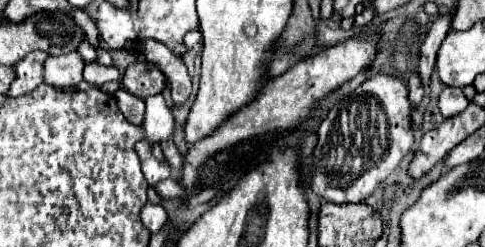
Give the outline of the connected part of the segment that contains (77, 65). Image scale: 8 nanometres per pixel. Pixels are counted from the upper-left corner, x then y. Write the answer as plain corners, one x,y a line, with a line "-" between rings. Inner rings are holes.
77,51
65,53
59,57
49,55
43,65
43,81
51,87
75,87
81,83
83,73
83,59

